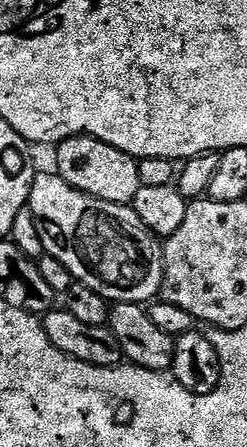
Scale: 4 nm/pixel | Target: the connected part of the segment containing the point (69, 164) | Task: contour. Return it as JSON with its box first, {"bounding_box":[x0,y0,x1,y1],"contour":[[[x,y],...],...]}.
{"bounding_box":[56,135,142,204],"contour":[[[77,135],[71,139],[65,139],[63,143],[57,144],[56,151],[58,151],[57,174],[61,175],[64,181],[68,181],[68,185],[100,201],[133,204],[136,193],[142,187],[142,182],[138,172],[138,160],[128,153],[91,135]]]}

